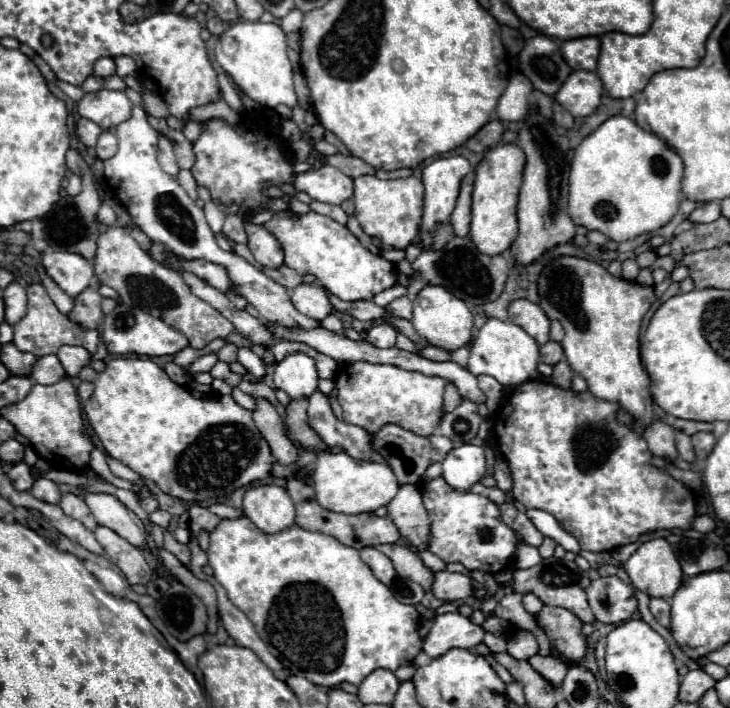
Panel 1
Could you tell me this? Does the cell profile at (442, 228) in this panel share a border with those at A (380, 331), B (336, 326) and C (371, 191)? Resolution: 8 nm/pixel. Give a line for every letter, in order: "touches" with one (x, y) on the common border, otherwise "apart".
A: apart
B: apart
C: touches (422, 213)

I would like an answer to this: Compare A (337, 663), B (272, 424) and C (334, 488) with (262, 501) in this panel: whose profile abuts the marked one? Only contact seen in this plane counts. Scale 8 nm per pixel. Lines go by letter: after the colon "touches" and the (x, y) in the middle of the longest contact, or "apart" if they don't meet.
A: touches (261, 529)
B: apart
C: apart

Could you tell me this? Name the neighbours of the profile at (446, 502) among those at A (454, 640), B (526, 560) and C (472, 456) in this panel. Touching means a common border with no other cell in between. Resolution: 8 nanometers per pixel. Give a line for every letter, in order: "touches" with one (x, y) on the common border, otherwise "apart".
A: apart
B: touches (514, 553)
C: touches (451, 486)

